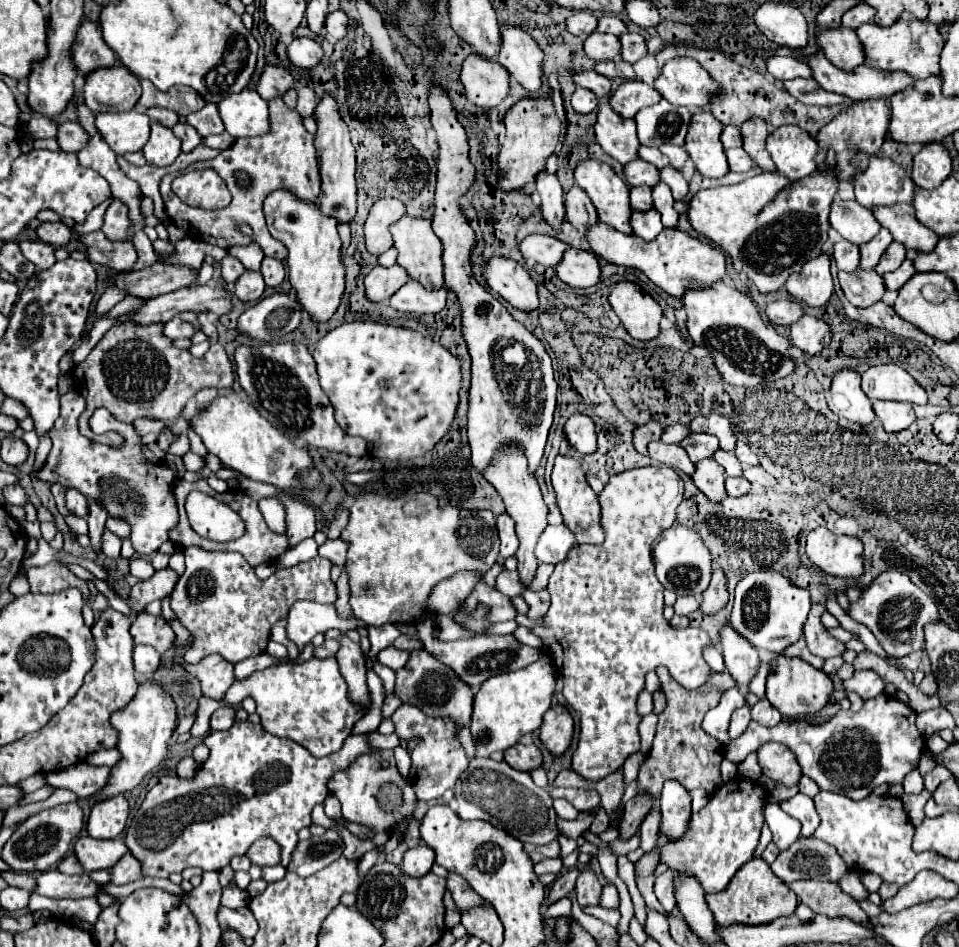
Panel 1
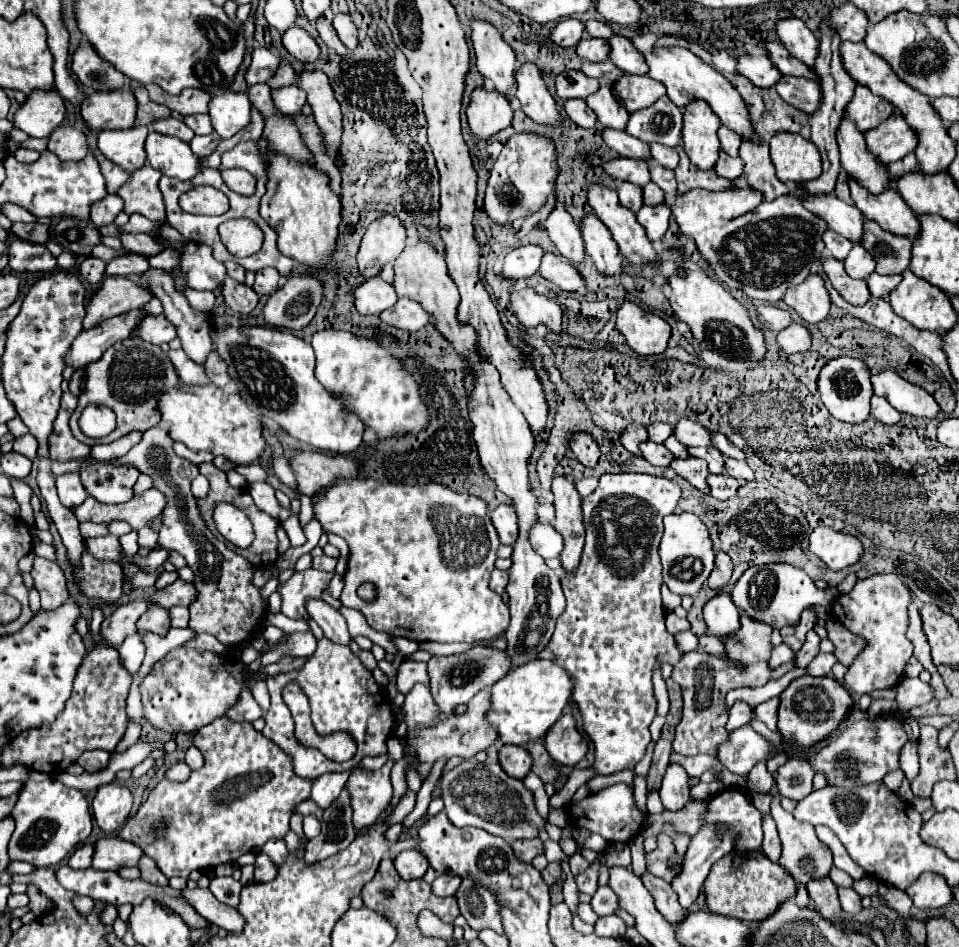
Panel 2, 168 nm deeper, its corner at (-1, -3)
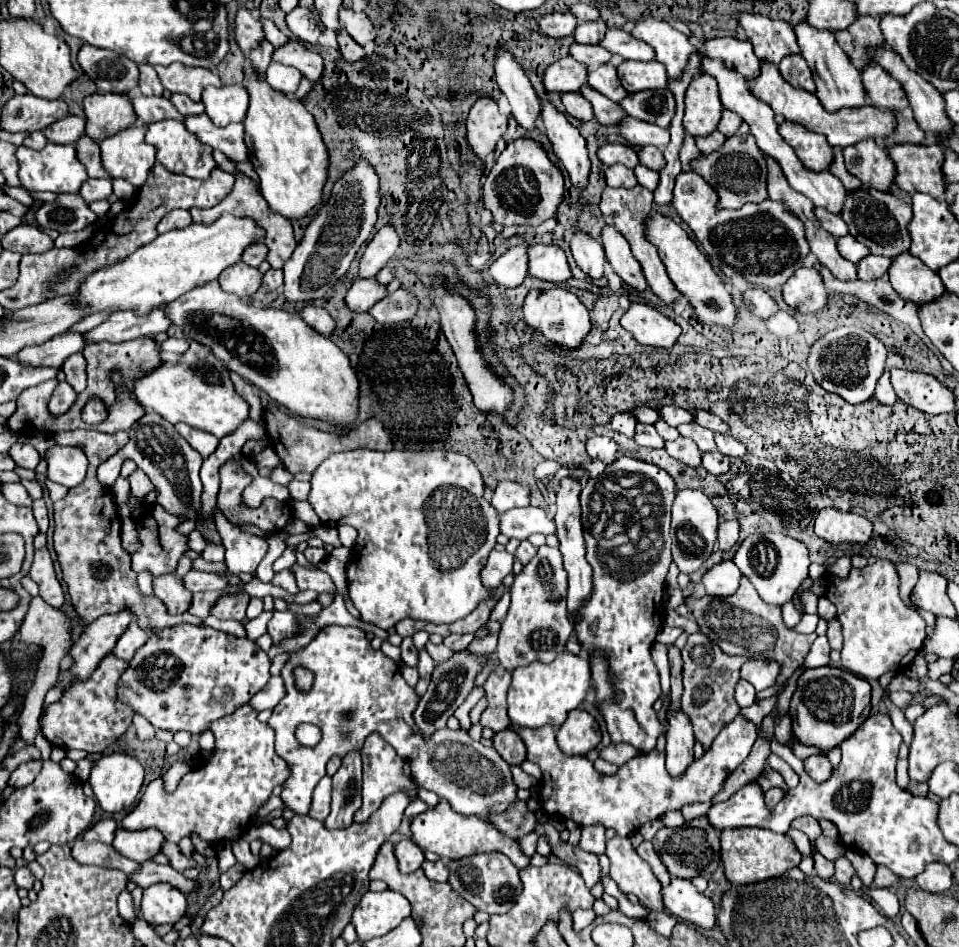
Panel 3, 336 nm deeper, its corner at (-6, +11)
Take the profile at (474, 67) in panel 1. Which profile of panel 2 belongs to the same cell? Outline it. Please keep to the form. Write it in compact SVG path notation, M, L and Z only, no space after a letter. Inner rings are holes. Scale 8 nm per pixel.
M476 87L466 109L468 125L478 139L488 139L512 121L512 105L508 95Z

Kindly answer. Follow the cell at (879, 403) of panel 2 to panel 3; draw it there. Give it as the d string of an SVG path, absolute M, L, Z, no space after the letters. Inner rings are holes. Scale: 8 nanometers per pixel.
M847 325L847 327L837 327L831 333L817 339L811 345L807 365L809 365L809 371L813 373L817 385L821 385L829 393L841 395L849 403L867 401L869 397L873 397L873 389L877 385L875 397L883 405L893 405L897 401L897 395L895 395L893 385L889 381L889 371L883 373L885 359L887 359L887 349L873 333L869 333L869 331L861 329L861 327Z

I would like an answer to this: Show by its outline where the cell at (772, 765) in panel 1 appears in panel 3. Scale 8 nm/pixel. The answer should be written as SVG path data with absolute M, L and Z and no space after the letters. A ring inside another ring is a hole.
M811 755L809 759L805 759L805 771L809 773L809 777L817 783L823 783L831 777L833 773L833 765L829 763L829 759L825 755Z

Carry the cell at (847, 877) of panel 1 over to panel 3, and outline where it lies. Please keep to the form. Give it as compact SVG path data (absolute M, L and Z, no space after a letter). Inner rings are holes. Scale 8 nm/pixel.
M819 835L817 841L815 841L815 851L819 851L825 859L829 861L835 861L837 857L843 857L845 855L845 845L841 845L841 841L837 839L829 839L825 835Z

